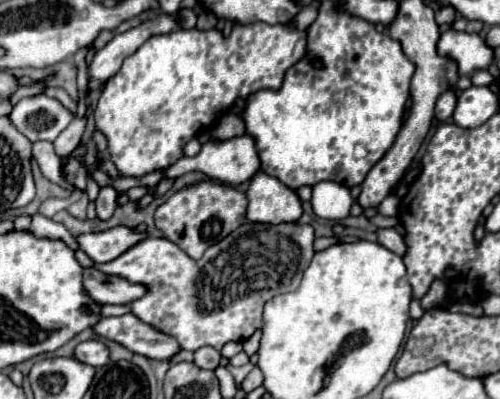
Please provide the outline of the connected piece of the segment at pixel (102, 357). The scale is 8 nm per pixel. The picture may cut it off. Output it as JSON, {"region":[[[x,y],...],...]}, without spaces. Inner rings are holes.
{"region":[[[85,341],[79,343],[73,351],[73,355],[91,367],[103,367],[109,361],[109,349],[101,341]]]}

